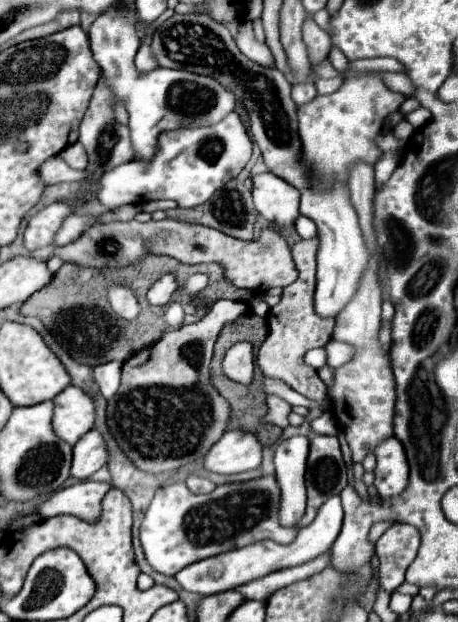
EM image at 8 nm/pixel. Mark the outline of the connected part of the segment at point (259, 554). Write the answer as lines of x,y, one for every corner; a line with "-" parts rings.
334,495
317,511
317,517
311,525
299,529
299,535
293,539
293,543
289,543
289,545
279,545
275,541
253,543
249,547
241,547
241,549
229,551
229,553
223,553
223,555
215,555
215,557
191,563
185,569
181,569
175,575
175,579
185,591
191,591
191,593
197,593
197,595
215,595
215,593
223,593
223,591
235,589
239,585
245,585
249,581
255,581
259,577
265,577
273,571
303,565
303,563
307,563
307,561
315,559
317,555
331,549
333,541
337,539
337,535
341,531
343,518
344,511
341,507
341,497
340,495

